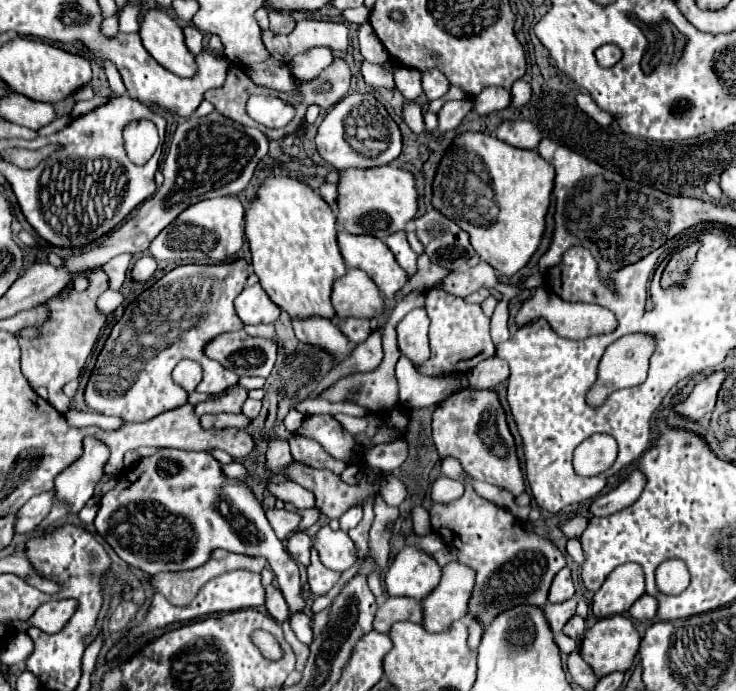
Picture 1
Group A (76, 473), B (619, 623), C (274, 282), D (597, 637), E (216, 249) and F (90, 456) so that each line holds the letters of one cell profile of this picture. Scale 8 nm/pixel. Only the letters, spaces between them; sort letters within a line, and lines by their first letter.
A F
B D
C
E

